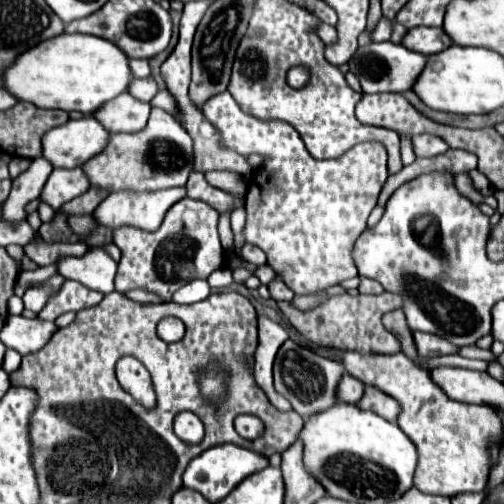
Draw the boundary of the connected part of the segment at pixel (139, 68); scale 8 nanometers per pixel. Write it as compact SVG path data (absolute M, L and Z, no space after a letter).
M132 59L130 67L132 67L132 71L134 71L136 77L148 77L150 75L150 63L148 63L148 59Z

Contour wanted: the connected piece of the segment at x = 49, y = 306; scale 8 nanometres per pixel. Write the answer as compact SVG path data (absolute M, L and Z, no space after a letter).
M66 279L60 291L46 303L46 307L38 313L44 321L54 321L58 315L68 311L82 311L88 307L94 307L102 301L102 293L84 287L78 281Z

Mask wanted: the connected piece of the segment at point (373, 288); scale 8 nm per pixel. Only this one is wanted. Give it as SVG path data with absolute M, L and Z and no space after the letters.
M360 275L360 287L358 287L358 291L360 293L382 293L384 291L384 287L382 285L378 285L378 281L372 281L370 277L364 277L364 275Z

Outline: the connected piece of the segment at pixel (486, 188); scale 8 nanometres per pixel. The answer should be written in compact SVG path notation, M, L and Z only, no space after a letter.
M474 169L474 171L470 171L468 173L470 175L470 179L472 179L472 185L482 193L482 195L492 195L494 191L492 191L492 185L490 185L490 181L478 171L478 169Z

